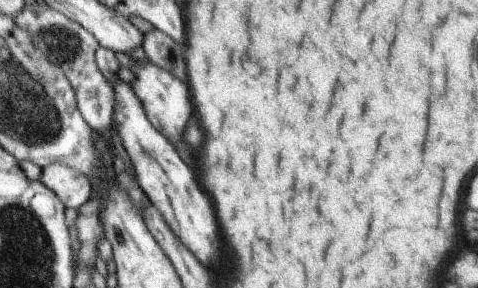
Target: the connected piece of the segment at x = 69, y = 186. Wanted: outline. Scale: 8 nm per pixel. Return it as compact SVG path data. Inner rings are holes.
M54 163L44 168L41 178L48 188L56 191L67 207L77 211L94 196L93 180L76 167L64 163Z

